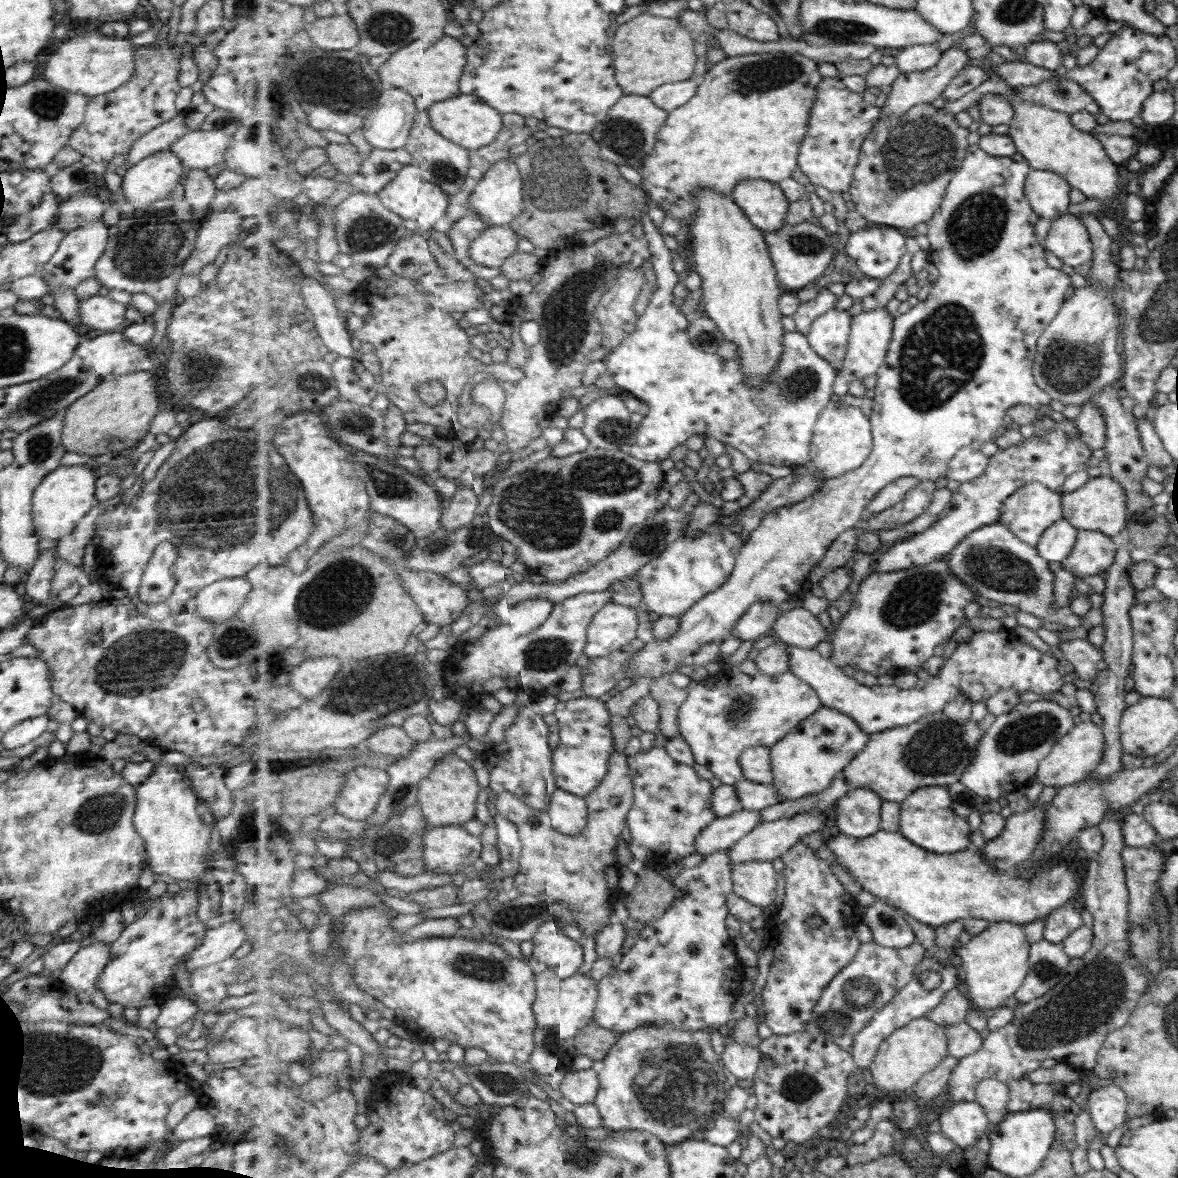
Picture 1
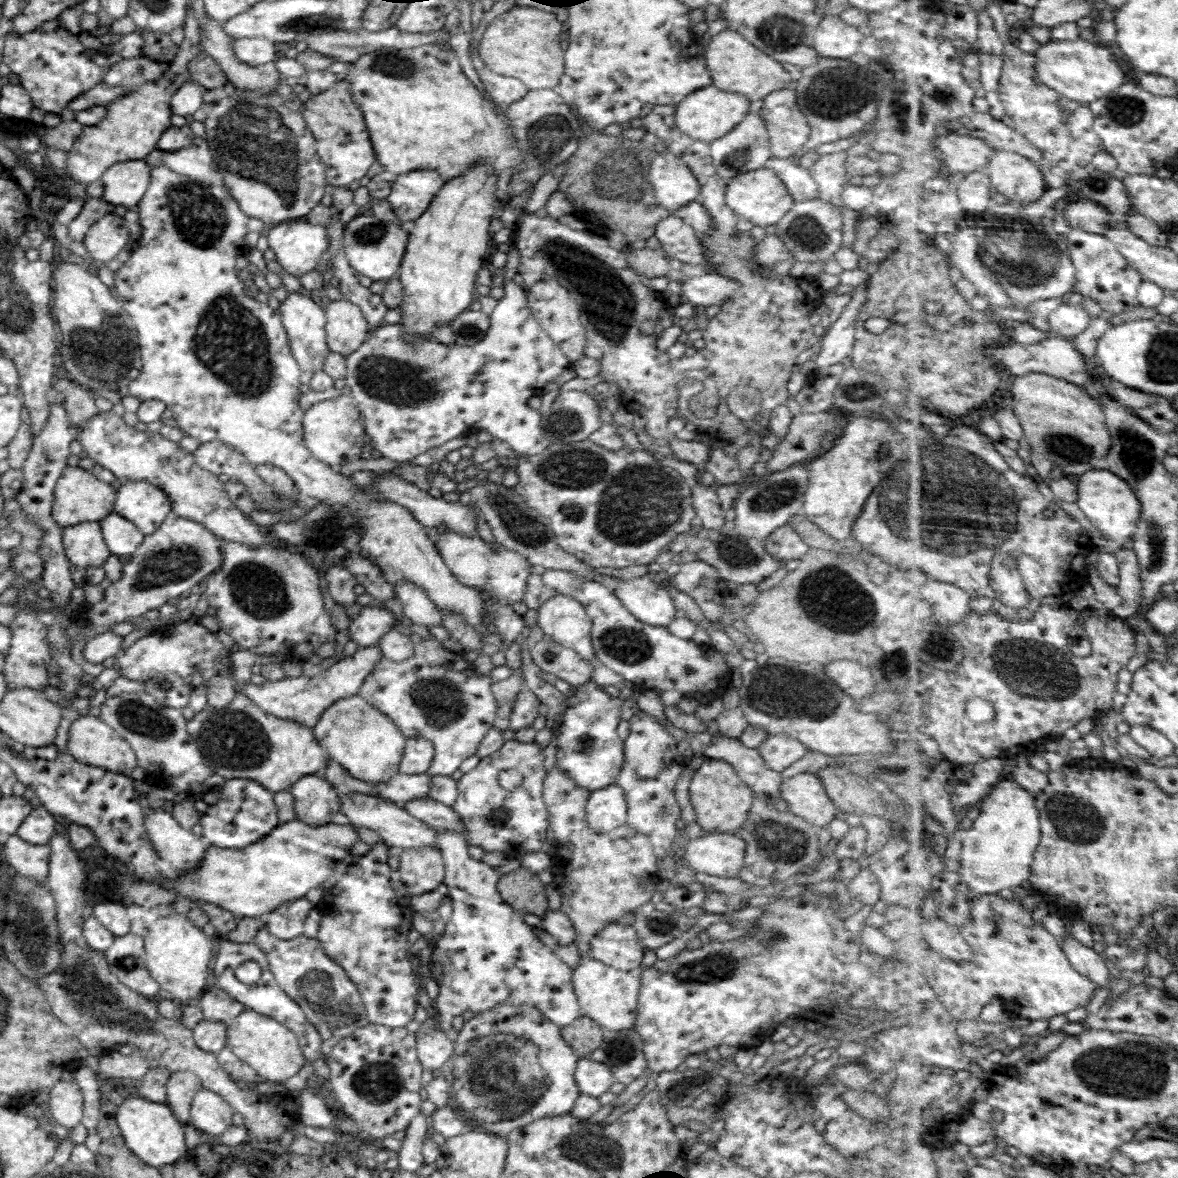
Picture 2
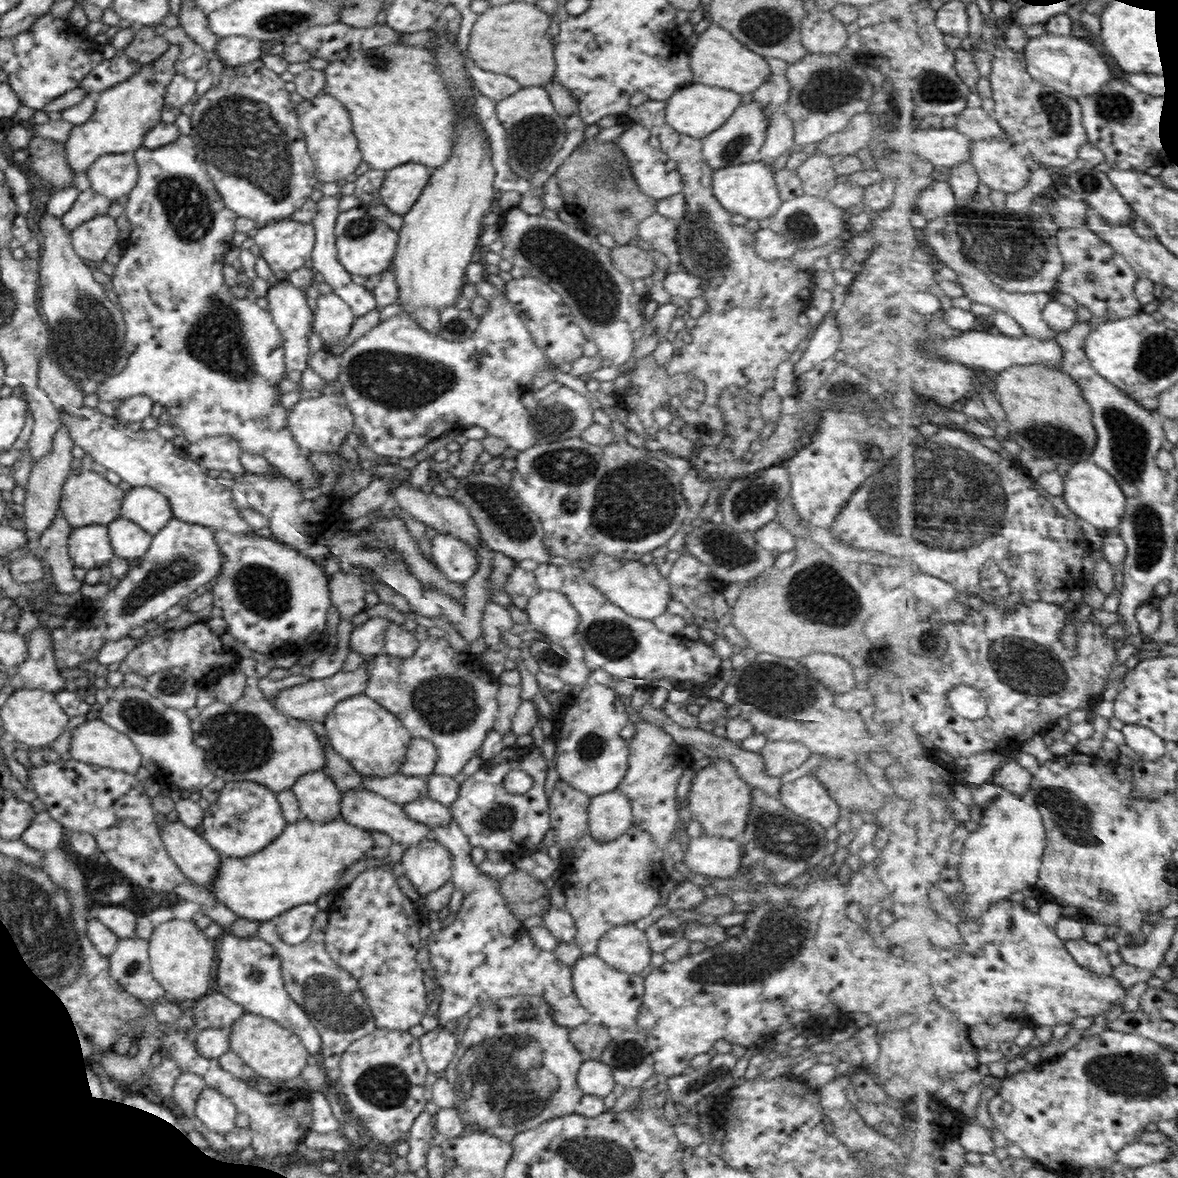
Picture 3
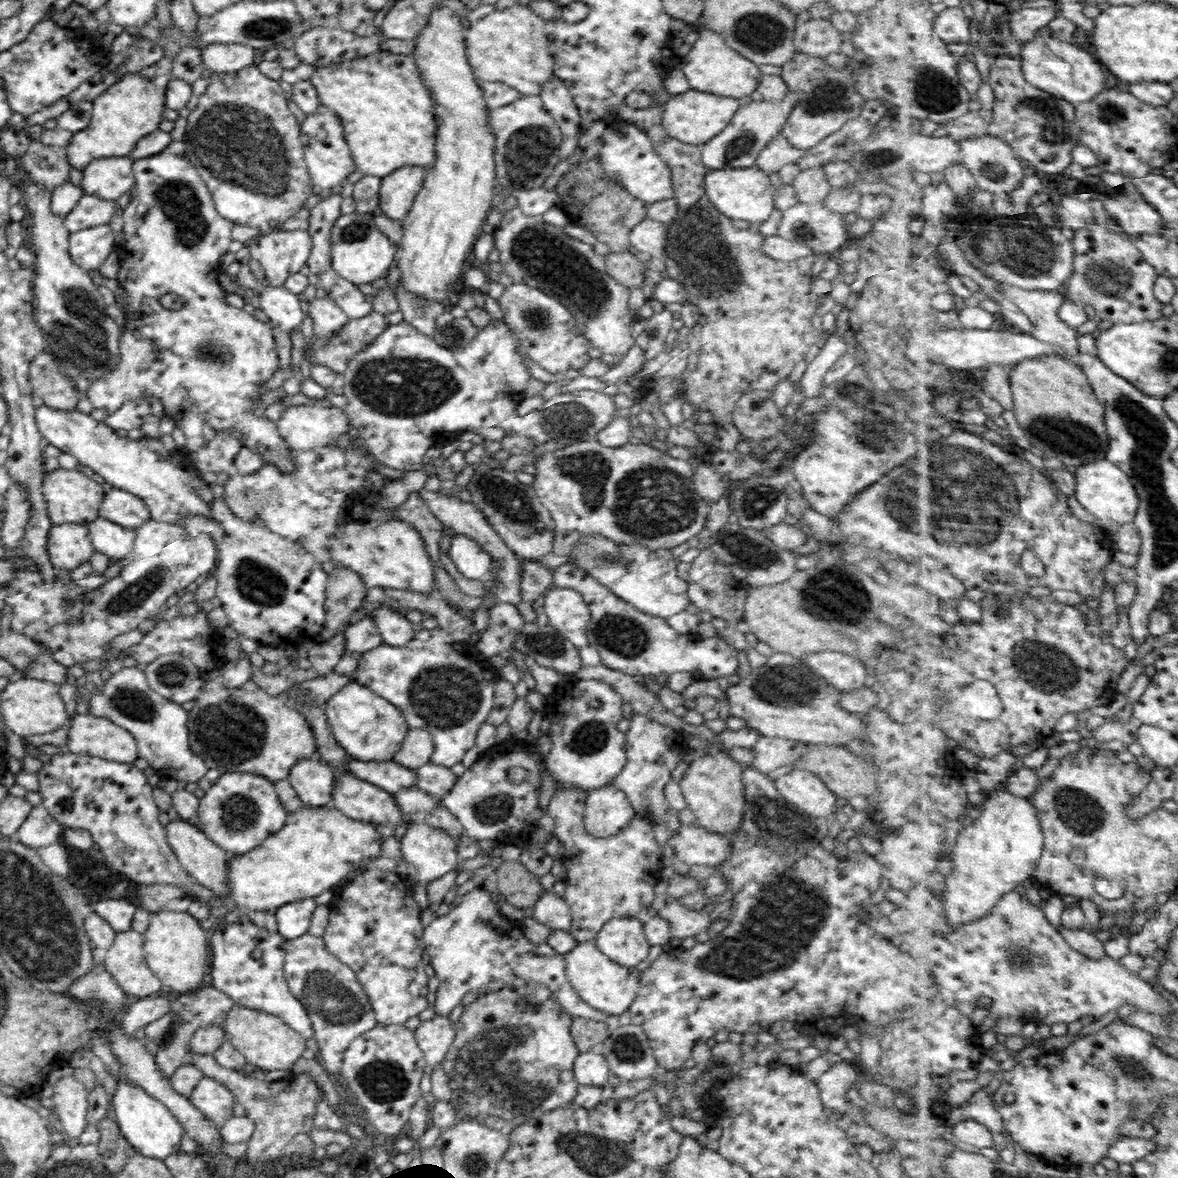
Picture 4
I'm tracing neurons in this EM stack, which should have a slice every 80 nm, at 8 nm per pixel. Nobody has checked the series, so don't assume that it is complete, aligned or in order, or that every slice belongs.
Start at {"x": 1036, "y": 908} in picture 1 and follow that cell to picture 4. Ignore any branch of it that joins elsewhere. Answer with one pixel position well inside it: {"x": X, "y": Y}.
{"x": 316, "y": 849}

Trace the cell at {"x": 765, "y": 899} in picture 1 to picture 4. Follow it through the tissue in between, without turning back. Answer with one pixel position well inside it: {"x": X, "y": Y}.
{"x": 428, "y": 855}

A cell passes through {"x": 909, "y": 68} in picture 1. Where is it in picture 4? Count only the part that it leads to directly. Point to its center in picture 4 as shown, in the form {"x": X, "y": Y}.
{"x": 219, "y": 58}

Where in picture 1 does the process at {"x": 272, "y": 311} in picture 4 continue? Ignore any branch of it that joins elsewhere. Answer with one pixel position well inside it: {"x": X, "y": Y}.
{"x": 870, "y": 332}

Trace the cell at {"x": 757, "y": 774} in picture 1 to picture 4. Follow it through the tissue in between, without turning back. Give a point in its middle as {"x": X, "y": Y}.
{"x": 417, "y": 749}

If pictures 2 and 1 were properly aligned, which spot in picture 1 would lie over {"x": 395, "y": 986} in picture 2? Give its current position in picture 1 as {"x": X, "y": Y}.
{"x": 783, "y": 993}

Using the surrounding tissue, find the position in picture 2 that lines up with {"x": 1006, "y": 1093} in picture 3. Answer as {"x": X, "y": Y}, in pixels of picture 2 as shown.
{"x": 998, "y": 1090}

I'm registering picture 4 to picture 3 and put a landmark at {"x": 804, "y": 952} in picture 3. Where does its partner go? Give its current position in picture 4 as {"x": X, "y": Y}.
{"x": 805, "y": 946}

